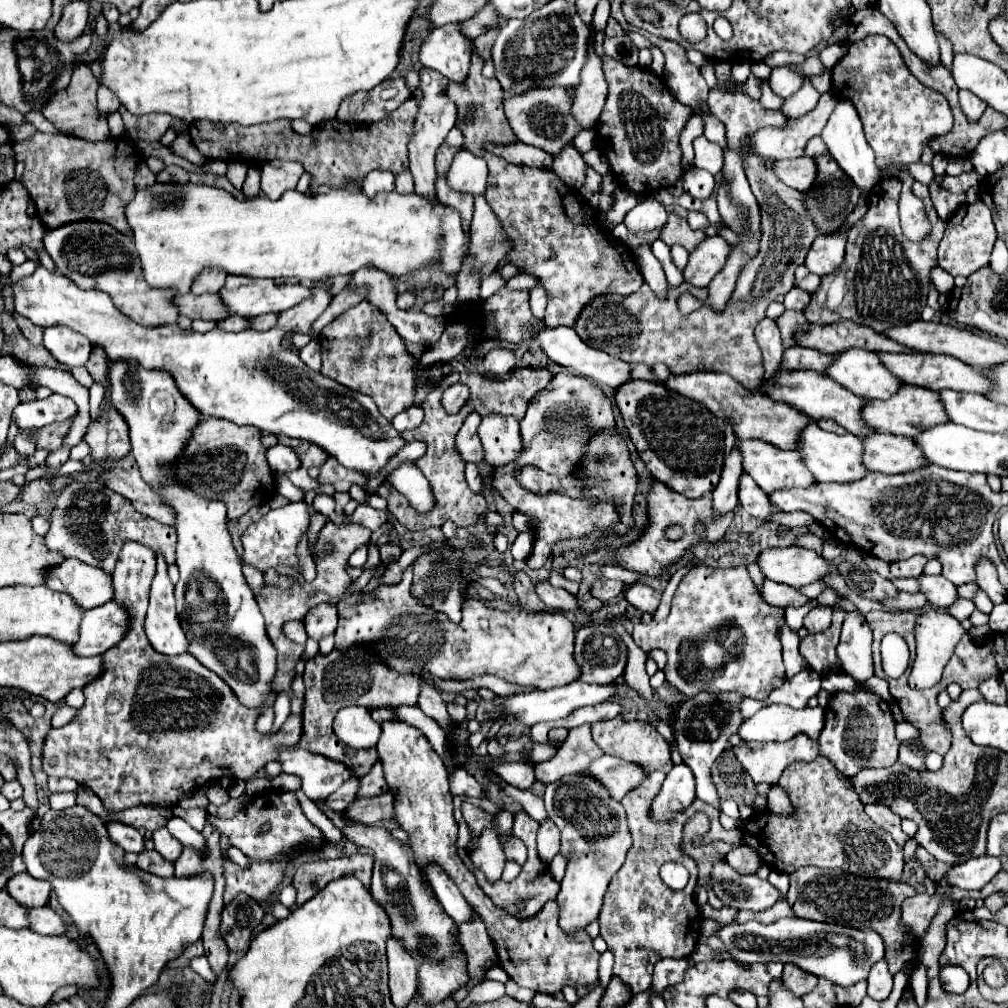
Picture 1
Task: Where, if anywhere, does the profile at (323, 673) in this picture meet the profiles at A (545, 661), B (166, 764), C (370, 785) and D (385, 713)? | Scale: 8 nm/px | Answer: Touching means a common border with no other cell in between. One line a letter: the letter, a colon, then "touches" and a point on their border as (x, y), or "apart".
A: touches (386, 663)
B: touches (300, 735)
C: touches (369, 770)
D: touches (383, 705)

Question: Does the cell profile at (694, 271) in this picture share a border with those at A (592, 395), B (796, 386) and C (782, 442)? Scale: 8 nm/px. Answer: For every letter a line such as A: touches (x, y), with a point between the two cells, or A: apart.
A: apart
B: apart
C: apart

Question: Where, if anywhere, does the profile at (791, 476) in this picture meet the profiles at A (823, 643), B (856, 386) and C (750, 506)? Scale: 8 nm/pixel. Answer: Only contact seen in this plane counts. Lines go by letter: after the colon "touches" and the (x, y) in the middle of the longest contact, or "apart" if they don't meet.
A: apart
B: apart
C: touches (756, 483)

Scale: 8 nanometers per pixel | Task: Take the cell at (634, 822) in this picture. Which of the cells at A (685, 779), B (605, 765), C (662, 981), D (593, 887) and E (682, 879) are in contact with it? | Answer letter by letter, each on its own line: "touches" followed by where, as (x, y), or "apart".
A: touches (657, 792)
B: touches (634, 787)
C: touches (660, 959)
D: touches (624, 859)
E: touches (665, 883)

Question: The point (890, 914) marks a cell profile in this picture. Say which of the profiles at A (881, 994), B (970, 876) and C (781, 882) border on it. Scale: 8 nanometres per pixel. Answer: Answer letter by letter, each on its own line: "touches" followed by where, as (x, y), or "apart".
A: touches (887, 967)
B: apart
C: touches (789, 885)

